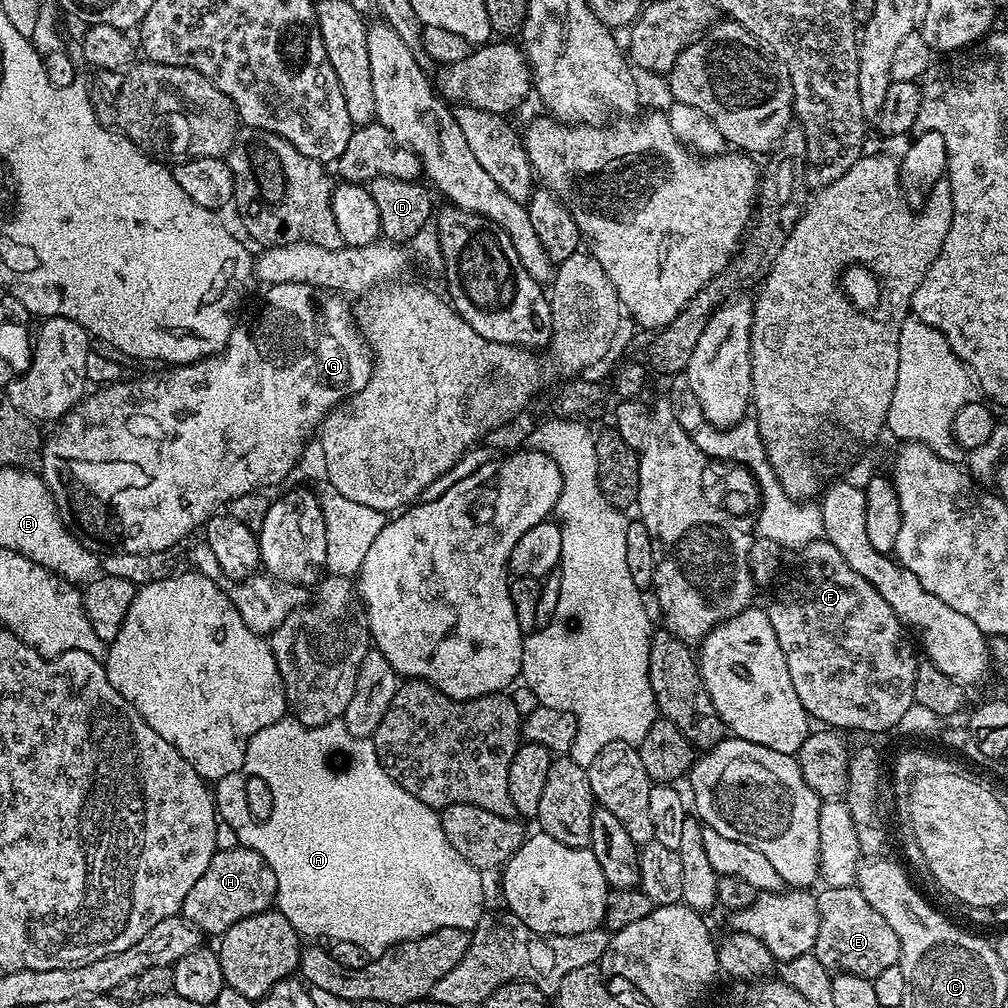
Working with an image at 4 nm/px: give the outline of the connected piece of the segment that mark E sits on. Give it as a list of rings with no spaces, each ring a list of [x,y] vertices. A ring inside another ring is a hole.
[[[821,887],[816,896],[818,906],[818,938],[814,954],[829,972],[849,972],[859,976],[874,977],[898,963],[900,943],[898,934],[890,930],[890,922],[866,902],[859,888]]]

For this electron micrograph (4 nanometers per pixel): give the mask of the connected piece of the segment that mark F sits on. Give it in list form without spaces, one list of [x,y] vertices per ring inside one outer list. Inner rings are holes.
[[[821,538],[810,542],[802,549],[799,556],[800,561],[797,562],[792,577],[781,586],[780,593],[772,600],[772,605],[767,605],[766,608],[770,626],[774,626],[774,635],[778,637],[778,646],[782,646],[782,654],[786,658],[786,670],[790,670],[790,682],[794,682],[798,702],[802,702],[802,706],[813,721],[821,720],[824,723],[821,725],[832,730],[857,728],[860,732],[884,732],[887,728],[894,727],[896,723],[900,724],[903,721],[903,714],[914,708],[912,695],[914,694],[914,674],[918,663],[918,657],[912,653],[912,648],[908,645],[909,633],[906,631],[905,625],[900,623],[894,610],[890,610],[890,602],[886,602],[886,598],[882,598],[882,594],[878,594],[878,590],[874,590],[874,586],[870,586],[870,582],[866,582],[866,578],[862,578],[862,574],[858,574],[856,571],[850,570],[850,566],[846,566],[842,554],[838,554],[838,550],[834,550],[834,546],[829,540]]]

